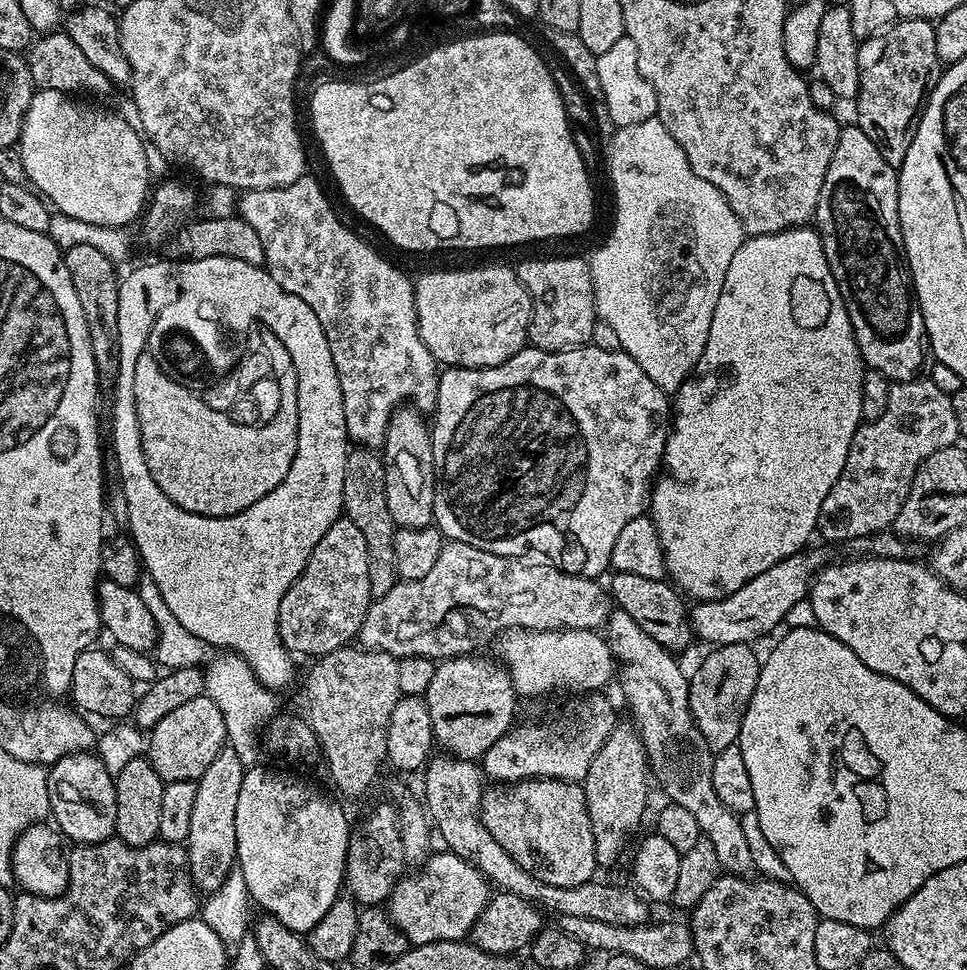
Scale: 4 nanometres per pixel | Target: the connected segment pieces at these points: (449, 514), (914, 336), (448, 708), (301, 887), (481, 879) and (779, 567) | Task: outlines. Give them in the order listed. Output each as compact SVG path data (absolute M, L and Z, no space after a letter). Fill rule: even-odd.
M525 346L518 354L498 366L445 367L440 372L434 419L430 424L434 454L432 465L436 468L434 524L449 541L476 544L482 550L503 556L539 554L544 558L556 558L552 556L564 552L568 559L566 571L570 574L600 578L604 571L609 571L614 541L618 539L618 534L622 534L626 522L645 515L649 507L654 477L661 471L664 463L664 447L670 431L670 400L661 388L650 382L646 370L642 370L642 366L638 366L638 362L634 362L634 358L630 358L622 350L611 352L595 346L585 346L567 348L565 352L544 352L541 348Z
M841 127L834 158L830 158L830 170L826 170L826 182L822 182L814 224L820 233L830 274L834 274L834 282L838 282L838 290L850 314L854 338L865 365L878 370L889 382L923 377L928 360L930 364L928 335L924 329L920 304L916 300L916 287L912 284L912 271L898 222L899 189L897 169L892 168L886 158L882 158L875 142L866 138L860 128Z
M472 655L441 659L423 698L430 710L433 741L453 757L476 762L513 727L512 715L516 712L518 693L503 663L495 659L479 660Z
M257 766L249 768L242 778L242 788L238 795L237 804L237 852L236 861L238 871L242 874L242 878L246 878L246 886L248 894L253 905L256 904L267 915L278 918L278 922L282 922L282 926L286 926L292 932L307 934L314 930L314 926L318 926L318 922L322 922L322 918L326 918L326 910L330 910L330 906L334 906L336 900L341 899L344 883L344 867L348 861L348 837L350 835L350 823L348 824L348 816L327 796L324 792L319 792L312 784L307 784L304 780L288 780L288 776L284 772L275 772L272 768L263 768Z
M452 851L431 853L424 866L417 876L405 874L400 877L386 901L388 916L412 946L439 940L464 940L470 932L470 912L475 917L482 914L488 905L489 881L475 864L456 856ZM468 904L476 904L469 916Z
M801 550L790 558L770 566L770 570L762 570L762 574L758 574L758 578L750 578L746 582L746 586L742 586L742 590L734 590L734 594L730 594L726 598L699 601L695 605L696 608L693 607L690 612L693 633L699 639L701 636L708 646L719 646L722 644L752 644L759 636L774 631L779 624L787 621L790 606L795 606L796 603L806 599L816 573L825 567L826 559L824 560L822 553L812 552L809 556L806 553L807 551Z

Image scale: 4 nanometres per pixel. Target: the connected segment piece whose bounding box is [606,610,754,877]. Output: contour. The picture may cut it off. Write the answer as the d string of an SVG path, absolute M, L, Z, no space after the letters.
M616 610L606 621L606 641L612 655L623 667L618 672L618 684L632 707L631 719L638 725L648 754L651 771L656 772L667 799L690 810L698 822L703 839L714 846L718 862L725 873L747 877L753 871L750 845L742 834L737 813L731 812L718 800L711 785L711 766L714 753L701 736L692 711L688 708L689 677L684 676L675 655L662 647L630 614Z

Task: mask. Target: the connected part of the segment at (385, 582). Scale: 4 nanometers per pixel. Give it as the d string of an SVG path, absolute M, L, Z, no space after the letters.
M353 447L348 454L344 481L342 482L343 515L366 538L366 566L370 566L370 594L373 598L390 594L398 582L396 559L394 558L394 538L397 526L390 518L390 506L386 506L386 478L384 461L373 449Z

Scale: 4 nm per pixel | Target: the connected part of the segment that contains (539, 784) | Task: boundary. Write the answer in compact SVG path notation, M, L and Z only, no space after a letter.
M533 778L505 783L503 786L488 786L480 799L480 814L486 830L493 835L506 854L524 871L550 886L582 886L591 881L598 865L594 854L594 830L590 830L590 818L586 810L583 787L570 780Z

